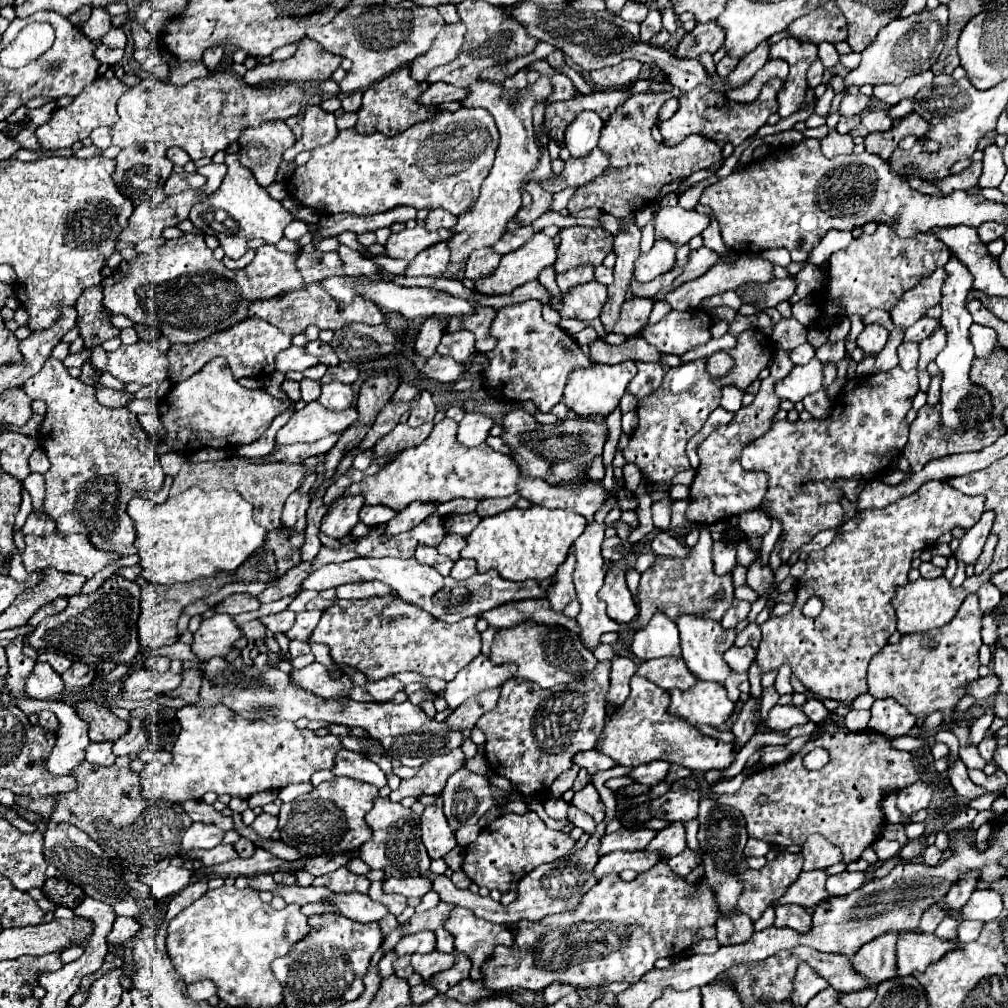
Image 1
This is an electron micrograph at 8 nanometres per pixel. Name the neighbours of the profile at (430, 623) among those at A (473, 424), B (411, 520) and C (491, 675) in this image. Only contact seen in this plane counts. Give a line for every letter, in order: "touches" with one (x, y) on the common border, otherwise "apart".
A: apart
B: apart
C: touches (464, 667)

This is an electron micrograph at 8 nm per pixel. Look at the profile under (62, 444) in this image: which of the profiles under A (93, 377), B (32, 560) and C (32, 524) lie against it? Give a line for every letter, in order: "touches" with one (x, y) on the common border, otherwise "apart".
A: touches (85, 383)
B: touches (90, 541)
C: touches (51, 519)

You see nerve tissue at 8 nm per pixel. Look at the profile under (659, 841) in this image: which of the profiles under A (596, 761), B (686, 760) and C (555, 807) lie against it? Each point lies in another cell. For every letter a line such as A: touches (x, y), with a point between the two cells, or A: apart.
A: apart
B: apart
C: apart

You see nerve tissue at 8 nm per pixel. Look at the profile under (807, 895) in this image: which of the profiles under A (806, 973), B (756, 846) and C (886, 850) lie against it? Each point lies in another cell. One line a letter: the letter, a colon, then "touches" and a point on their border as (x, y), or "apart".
A: apart
B: apart
C: apart

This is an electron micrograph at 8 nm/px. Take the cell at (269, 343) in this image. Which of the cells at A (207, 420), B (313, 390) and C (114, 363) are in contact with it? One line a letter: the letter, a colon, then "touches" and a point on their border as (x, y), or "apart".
A: touches (206, 363)
B: apart
C: touches (167, 365)

